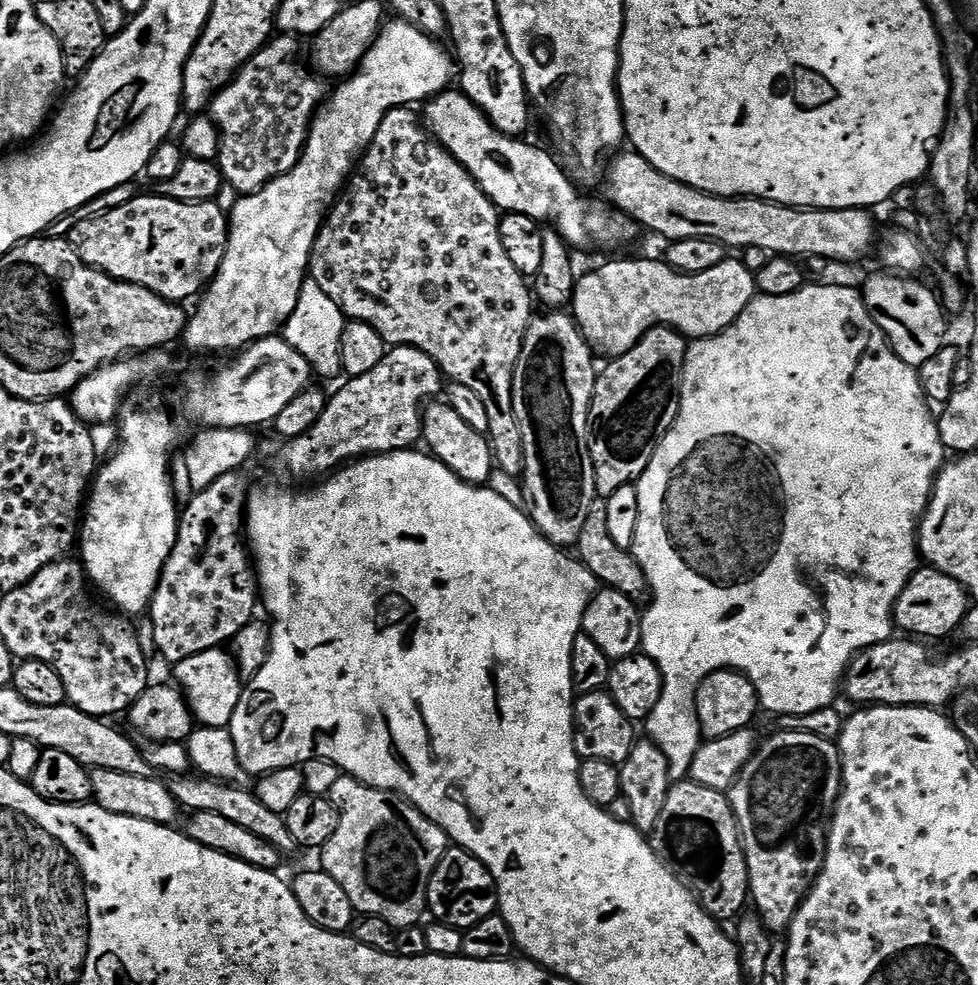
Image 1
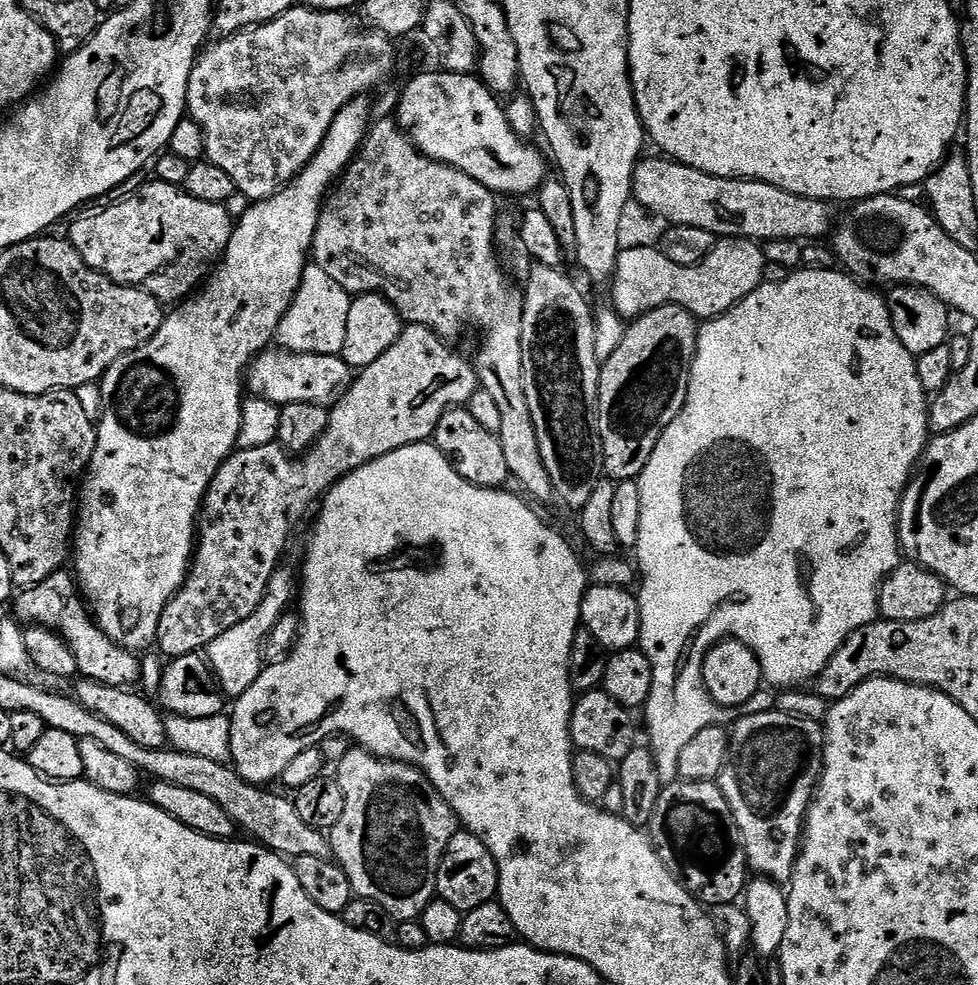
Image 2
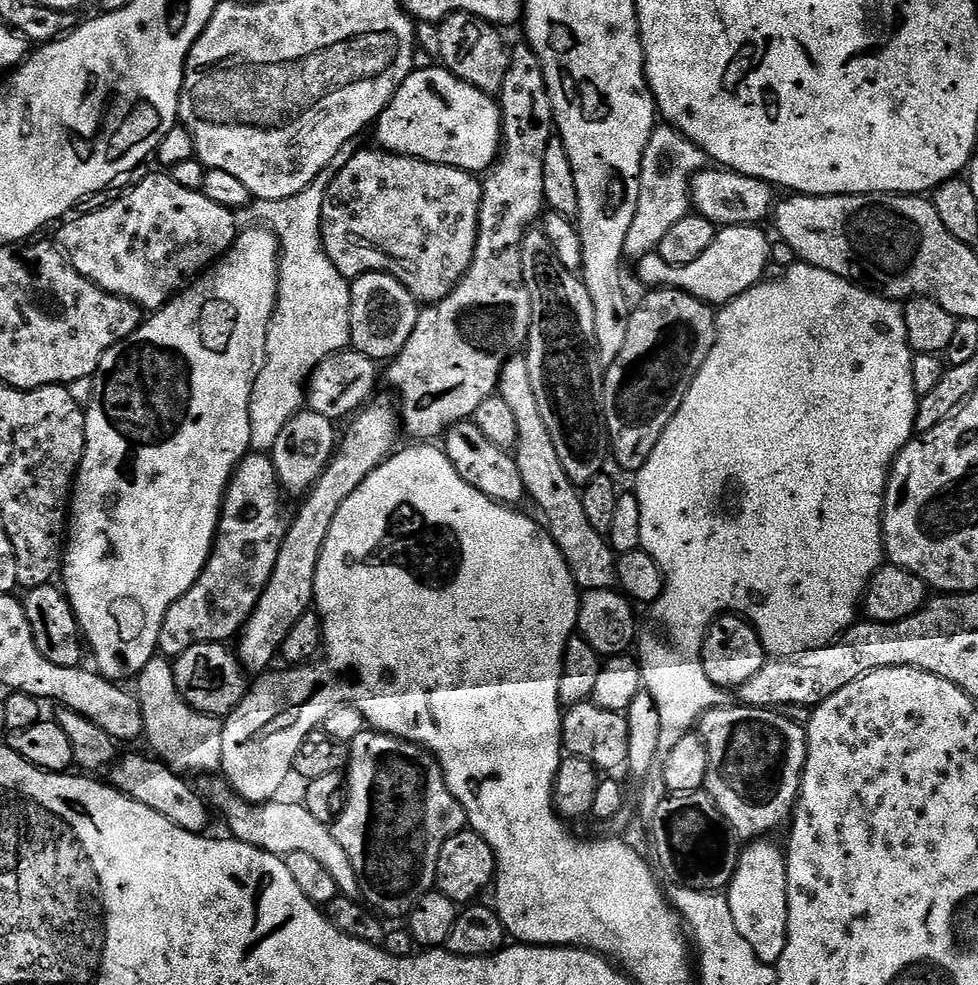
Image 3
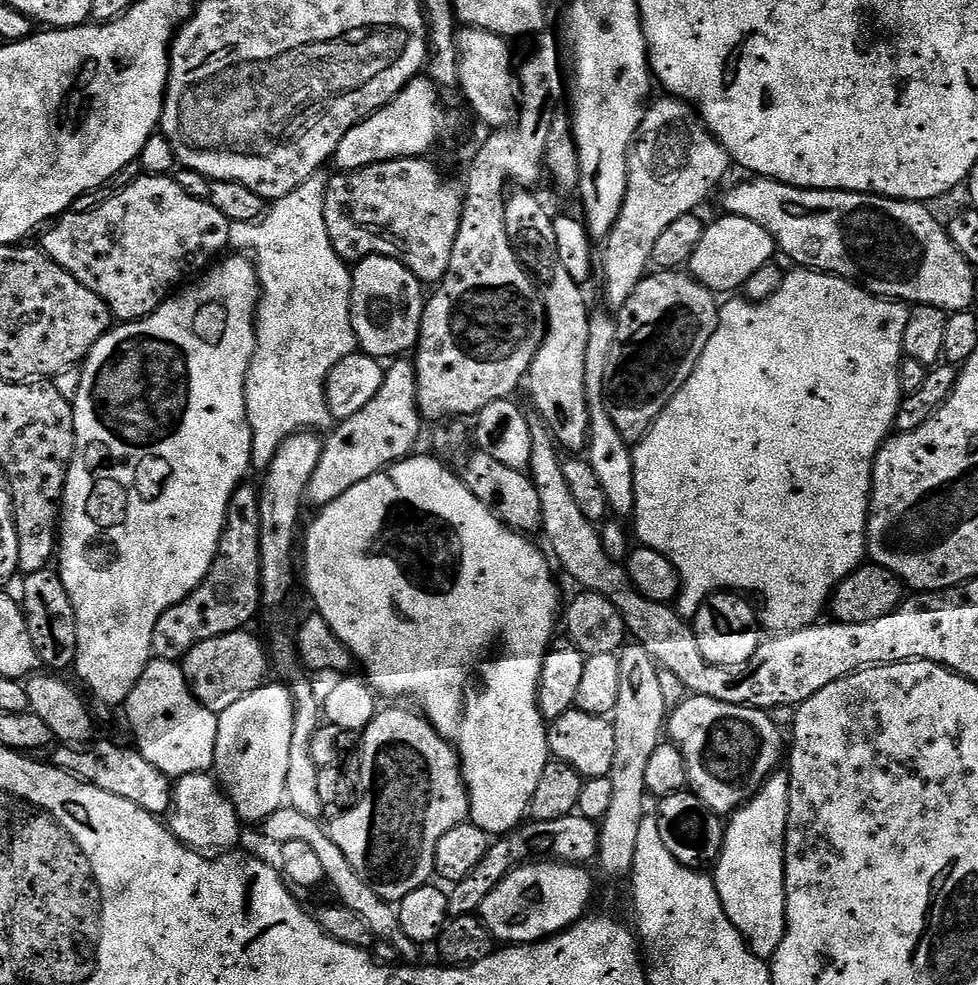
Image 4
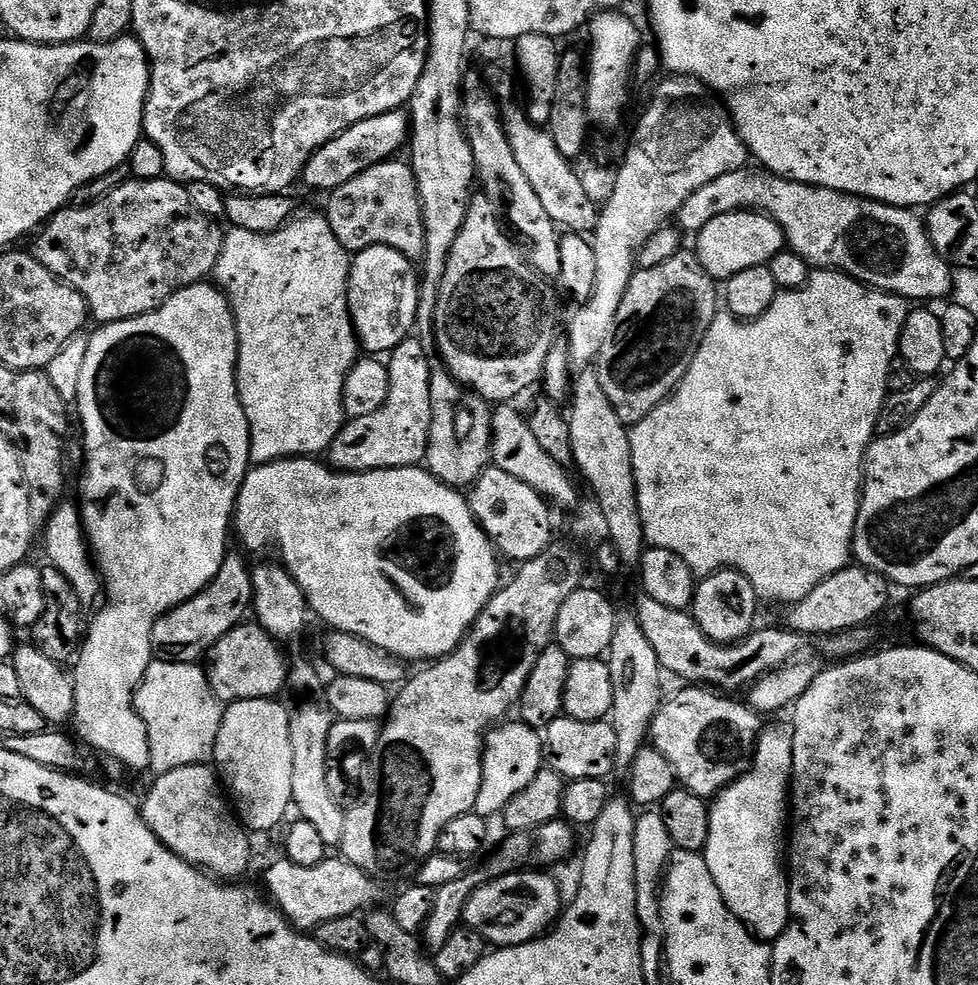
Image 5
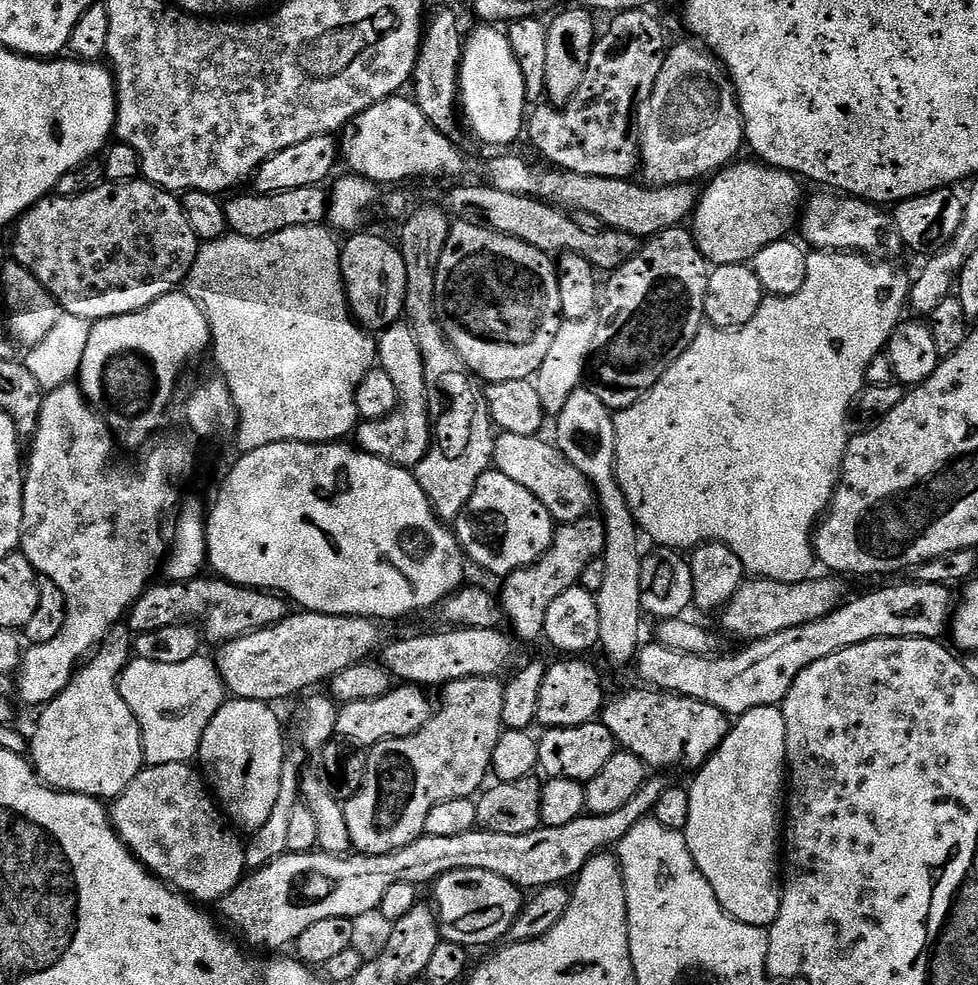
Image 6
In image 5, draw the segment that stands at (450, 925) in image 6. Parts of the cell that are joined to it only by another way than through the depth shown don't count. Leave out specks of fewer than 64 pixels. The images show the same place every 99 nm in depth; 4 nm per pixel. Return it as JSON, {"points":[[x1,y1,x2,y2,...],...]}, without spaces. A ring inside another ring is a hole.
{"points":[[520,870,513,875,506,875,491,886,482,887,473,893,468,905,464,908,463,923,471,931,484,937,489,945,496,948,509,948,515,944,529,944,537,939,545,930,555,925,562,912,560,904,560,888,548,876,540,870]]}

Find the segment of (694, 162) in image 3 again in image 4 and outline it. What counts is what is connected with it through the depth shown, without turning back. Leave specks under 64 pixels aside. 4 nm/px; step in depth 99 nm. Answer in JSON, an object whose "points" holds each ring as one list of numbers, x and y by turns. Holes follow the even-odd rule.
{"points":[[664,98,651,105,645,111,642,126,636,131,636,138,631,152,628,153,628,189,618,222,612,227,604,248,604,296,613,304,613,309,620,309,634,294,641,280,649,275,654,245,658,238,678,218,693,215,696,207,719,186,724,175,730,169,727,150,712,137,712,131,700,119,700,113,690,104,675,98]]}

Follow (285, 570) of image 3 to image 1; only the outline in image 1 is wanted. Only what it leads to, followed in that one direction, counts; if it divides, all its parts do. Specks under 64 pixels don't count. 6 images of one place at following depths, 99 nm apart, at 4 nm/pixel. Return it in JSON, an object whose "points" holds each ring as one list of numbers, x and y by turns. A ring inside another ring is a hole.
{"points":[[224,648,202,650,202,654,182,658,182,662,174,666,174,672,175,683,188,700,188,708,197,725,206,728,228,728,231,725,234,710,238,710,240,696,244,693,242,677,231,651]]}

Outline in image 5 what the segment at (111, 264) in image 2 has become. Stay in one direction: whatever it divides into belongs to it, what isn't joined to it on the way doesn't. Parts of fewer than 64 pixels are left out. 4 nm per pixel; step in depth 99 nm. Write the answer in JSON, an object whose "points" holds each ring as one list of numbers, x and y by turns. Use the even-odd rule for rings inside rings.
{"points":[[168,178,129,181,85,208,61,208,35,233,36,245,30,248,45,271,79,292,91,319,93,316,100,326,161,308,176,292,211,277,219,258,221,233,216,233,207,219,194,214,179,183]]}

